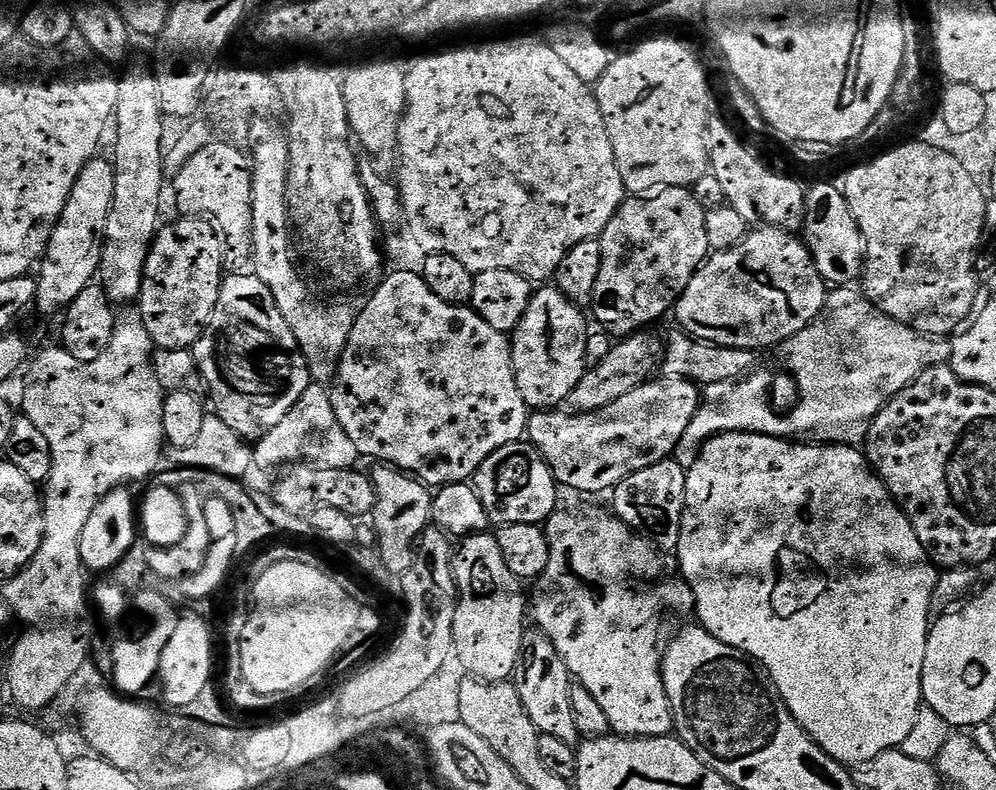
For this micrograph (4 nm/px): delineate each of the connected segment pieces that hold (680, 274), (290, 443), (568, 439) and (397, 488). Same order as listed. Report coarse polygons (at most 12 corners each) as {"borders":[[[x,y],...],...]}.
{"borders":[[[691,188],[625,199],[598,237],[591,319],[669,315],[710,255]],[[309,383],[294,410],[255,441],[256,464],[356,468],[332,393]],[[689,380],[602,410],[529,415],[561,489],[607,493],[675,453],[700,409]],[[373,468],[370,524],[392,576],[410,570],[430,526],[429,485]]]}

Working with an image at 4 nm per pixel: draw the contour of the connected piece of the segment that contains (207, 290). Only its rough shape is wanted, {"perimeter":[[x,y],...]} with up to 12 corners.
{"perimeter":[[208,218],[165,223],[140,318],[157,349],[191,349],[226,275]]}

